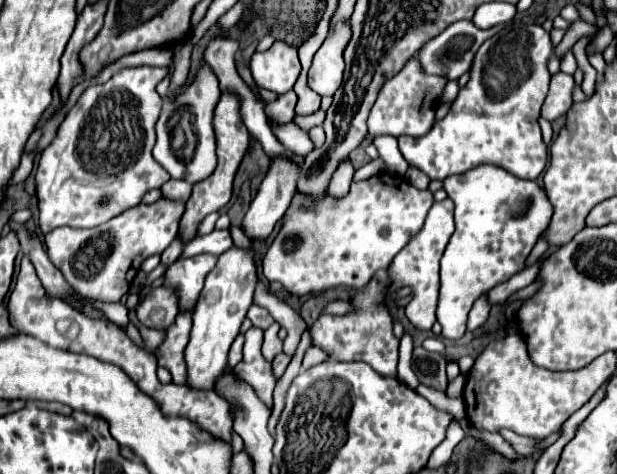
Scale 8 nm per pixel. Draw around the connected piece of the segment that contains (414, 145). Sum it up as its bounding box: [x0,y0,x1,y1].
[398,22,552,180]

